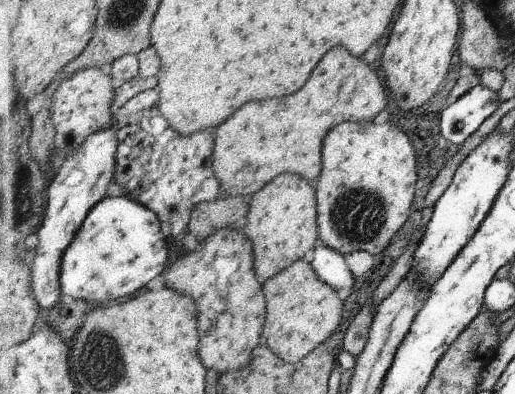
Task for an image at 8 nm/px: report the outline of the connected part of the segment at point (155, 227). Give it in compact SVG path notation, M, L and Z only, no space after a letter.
M131 196L103 200L69 246L62 267L62 290L78 300L117 301L145 289L169 268L172 240L160 215Z

